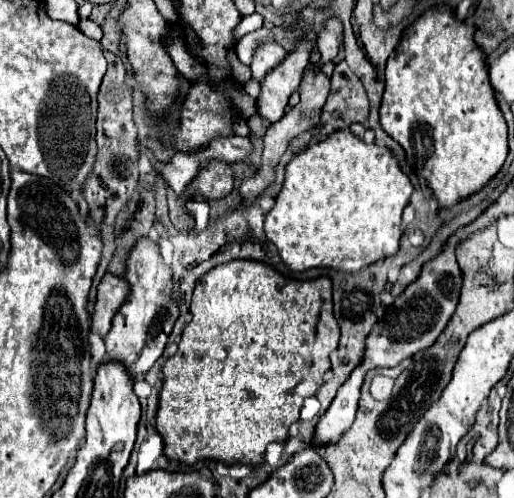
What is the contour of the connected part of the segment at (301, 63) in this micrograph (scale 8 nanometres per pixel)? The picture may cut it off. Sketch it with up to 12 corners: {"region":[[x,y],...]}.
{"region":[[309,43],[291,51],[261,81],[257,111],[267,121],[285,115],[309,63]]}

